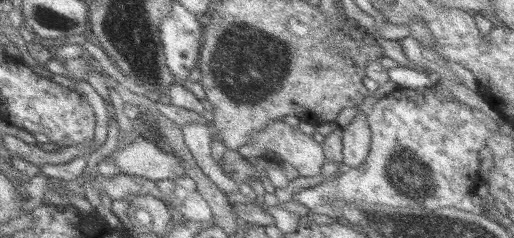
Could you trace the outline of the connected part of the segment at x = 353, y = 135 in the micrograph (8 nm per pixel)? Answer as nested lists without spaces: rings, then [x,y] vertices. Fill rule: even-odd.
[[[356,111],[354,118],[342,130],[341,166],[357,168],[367,157],[370,131],[363,112]]]

